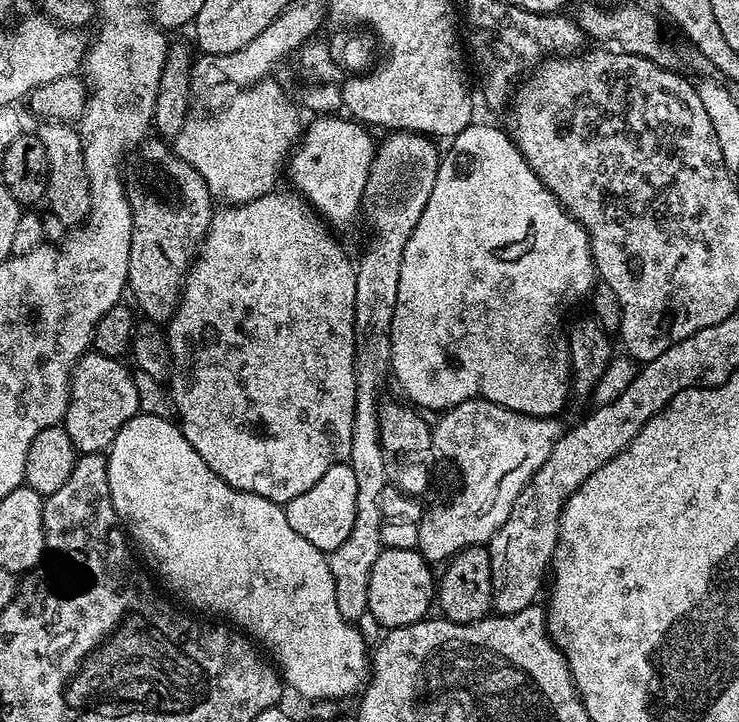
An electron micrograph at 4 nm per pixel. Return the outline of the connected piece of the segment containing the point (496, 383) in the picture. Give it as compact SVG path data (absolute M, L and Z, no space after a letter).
M473 122L458 135L451 137L448 153L443 153L434 188L430 192L422 216L418 220L409 241L406 242L405 253L402 254L401 274L398 281L398 302L394 306L394 322L392 323L392 370L394 380L409 396L413 405L424 408L440 408L447 410L467 400L489 400L498 406L506 406L515 412L527 416L559 417L564 403L568 400L568 388L573 387L572 355L568 352L568 337L564 315L595 289L598 283L596 264L592 260L592 247L587 230L572 217L554 198L554 194L530 170L524 155L512 141L511 135L492 124Z

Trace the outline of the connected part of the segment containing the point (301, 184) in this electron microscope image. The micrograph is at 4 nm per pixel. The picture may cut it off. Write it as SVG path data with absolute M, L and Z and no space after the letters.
M331 114L331 115L321 115L319 118L314 119L316 121L313 122L312 125L307 125L306 131L301 135L300 142L298 147L293 151L290 159L287 161L286 164L286 176L289 176L292 179L291 187L295 189L295 191L299 192L301 196L304 197L305 200L308 201L309 204L312 205L313 208L316 209L317 212L320 213L321 216L324 217L325 221L333 229L341 230L340 228L348 228L351 226L352 223L356 220L356 215L359 217L362 212L362 205L364 202L364 191L366 190L366 182L368 175L371 174L371 164L372 160L375 158L377 145L372 142L373 133L369 131L365 125L351 119L345 118L343 115L340 114Z

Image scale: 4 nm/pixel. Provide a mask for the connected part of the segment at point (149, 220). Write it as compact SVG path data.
M160 138L145 139L135 155L127 161L122 179L132 207L128 271L130 296L132 292L136 299L135 307L141 313L144 311L144 316L152 324L164 326L180 305L180 293L184 291L188 270L208 234L208 227L212 225L214 198L202 174L198 174L190 162L177 156Z

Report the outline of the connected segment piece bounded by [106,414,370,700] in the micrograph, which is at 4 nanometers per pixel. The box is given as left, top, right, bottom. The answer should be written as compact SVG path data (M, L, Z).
M137 414L134 418L130 418L130 422L126 422L126 426L122 426L122 430L118 430L112 447L108 449L106 455L108 477L110 478L110 498L114 502L116 515L127 525L127 535L134 541L135 547L137 549L140 547L144 551L145 558L156 567L156 572L160 575L161 580L159 583L165 589L168 587L174 595L181 596L189 604L187 605L189 609L197 608L197 610L192 610L200 614L204 614L204 611L217 612L220 615L217 617L231 622L237 629L247 633L253 641L263 645L265 649L268 647L272 651L271 659L285 685L291 691L293 688L298 695L305 696L308 700L344 700L347 696L354 695L355 697L367 685L370 675L370 644L368 648L363 634L356 629L359 627L353 621L345 618L342 610L338 610L338 598L334 598L334 574L330 574L327 555L320 552L318 546L310 546L310 542L306 542L306 538L302 538L302 534L298 534L294 526L290 526L281 505L261 496L232 488L226 482L222 482L222 478L218 478L218 474L214 474L214 470L210 470L210 466L202 462L198 450L194 450L194 446L186 442L179 423L171 419Z

